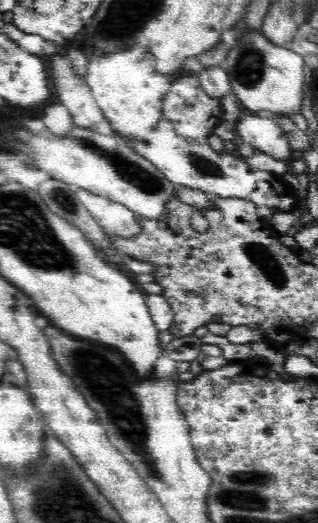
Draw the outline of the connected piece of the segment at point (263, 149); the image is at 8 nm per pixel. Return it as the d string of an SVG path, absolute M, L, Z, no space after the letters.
M245 113L239 118L235 129L237 136L247 145L257 149L263 157L269 156L287 164L293 157L298 156L291 149L287 135L273 118Z

